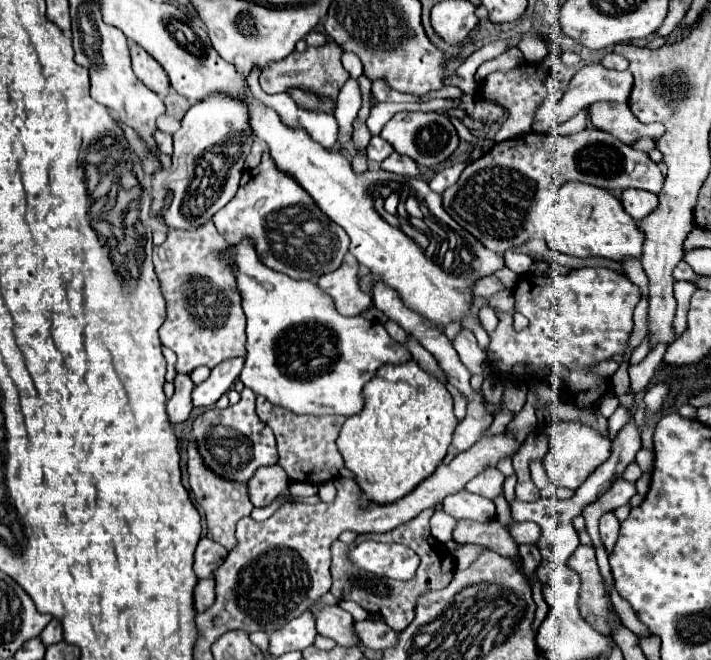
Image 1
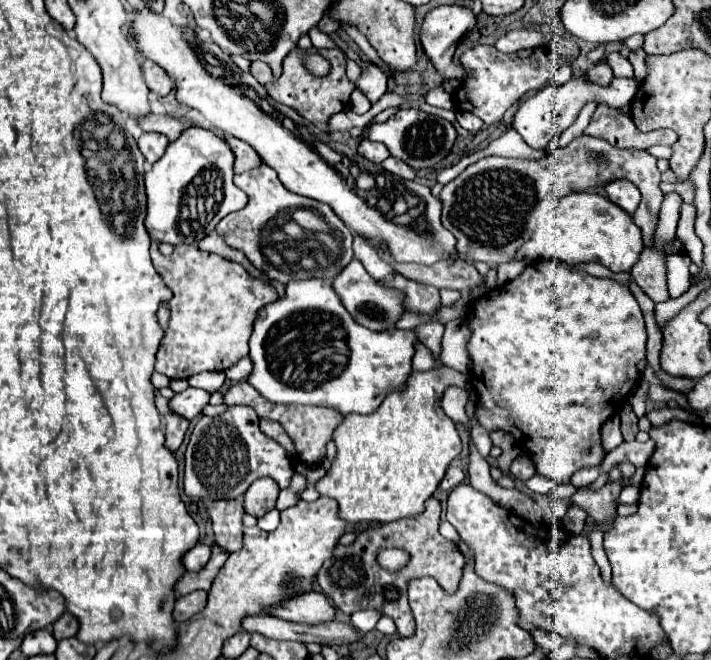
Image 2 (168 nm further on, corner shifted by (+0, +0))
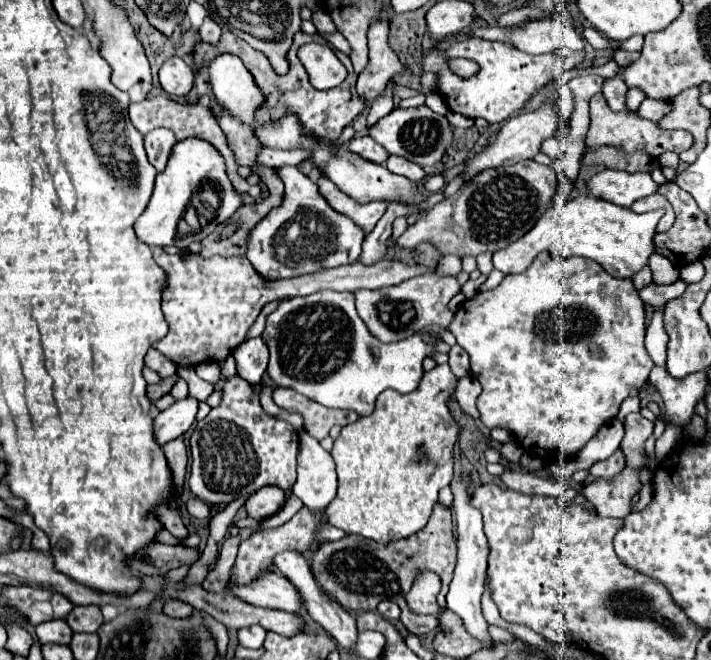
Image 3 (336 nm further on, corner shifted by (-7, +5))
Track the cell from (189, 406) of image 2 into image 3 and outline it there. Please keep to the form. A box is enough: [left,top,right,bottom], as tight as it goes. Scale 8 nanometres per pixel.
[154,396,198,444]

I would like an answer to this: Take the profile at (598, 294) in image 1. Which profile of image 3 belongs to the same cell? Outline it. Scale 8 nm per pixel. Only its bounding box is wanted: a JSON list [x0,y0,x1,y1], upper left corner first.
[450,252,654,458]

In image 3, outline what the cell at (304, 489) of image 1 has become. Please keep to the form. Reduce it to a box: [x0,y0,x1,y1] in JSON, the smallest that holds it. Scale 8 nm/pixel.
[326,364,460,542]

